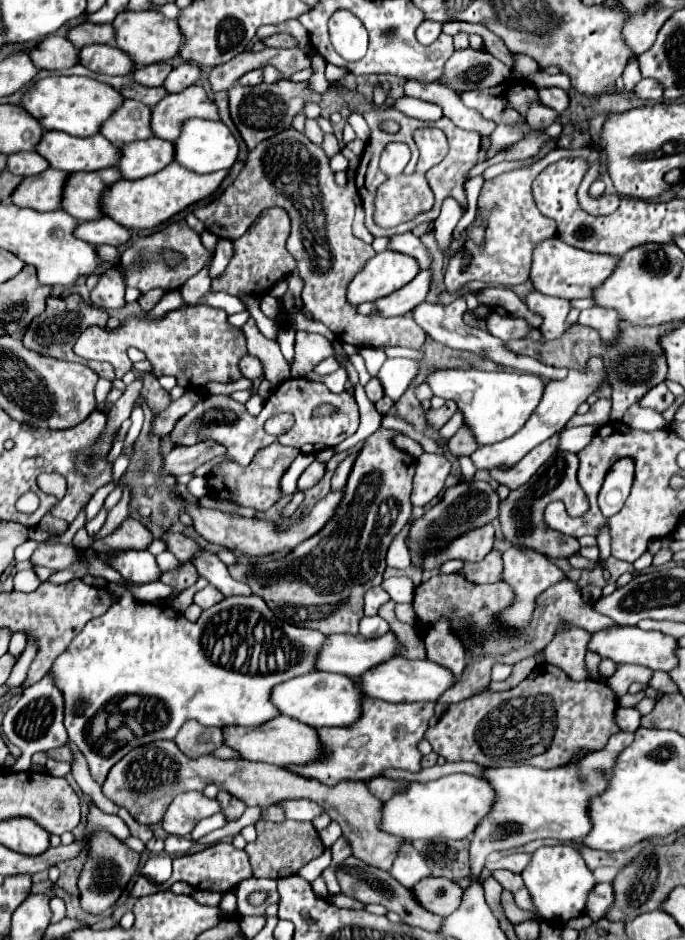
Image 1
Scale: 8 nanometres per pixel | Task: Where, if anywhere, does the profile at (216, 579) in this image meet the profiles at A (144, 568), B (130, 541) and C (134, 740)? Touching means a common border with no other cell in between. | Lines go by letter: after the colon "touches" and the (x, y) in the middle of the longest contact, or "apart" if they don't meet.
A: apart
B: apart
C: touches (238, 595)

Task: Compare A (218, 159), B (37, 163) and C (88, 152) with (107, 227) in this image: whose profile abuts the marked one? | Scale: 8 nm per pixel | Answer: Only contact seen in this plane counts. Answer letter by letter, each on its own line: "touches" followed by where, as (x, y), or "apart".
A: apart
B: apart
C: apart

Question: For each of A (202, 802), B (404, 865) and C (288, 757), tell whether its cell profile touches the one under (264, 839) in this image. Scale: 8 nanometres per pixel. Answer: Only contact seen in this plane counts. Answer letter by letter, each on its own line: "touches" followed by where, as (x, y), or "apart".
A: apart
B: apart
C: apart

